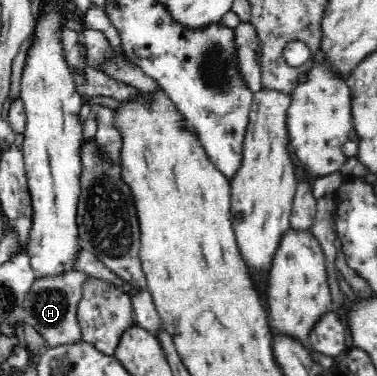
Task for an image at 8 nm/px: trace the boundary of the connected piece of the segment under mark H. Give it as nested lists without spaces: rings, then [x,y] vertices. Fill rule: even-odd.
[[[70,271],[57,278],[37,278],[25,298],[24,322],[46,340],[48,348],[74,343],[82,339],[81,329],[77,322],[77,307],[83,297],[84,283],[90,279],[86,271]]]

